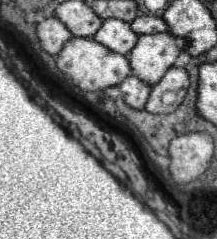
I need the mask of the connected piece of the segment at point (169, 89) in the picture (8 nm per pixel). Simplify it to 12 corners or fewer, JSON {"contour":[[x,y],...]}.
{"contour":[[169,68],[151,86],[145,110],[179,108],[189,88],[183,68]]}

